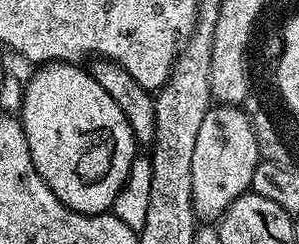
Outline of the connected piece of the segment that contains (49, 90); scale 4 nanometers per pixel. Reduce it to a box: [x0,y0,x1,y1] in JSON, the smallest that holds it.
[20,62,132,214]

